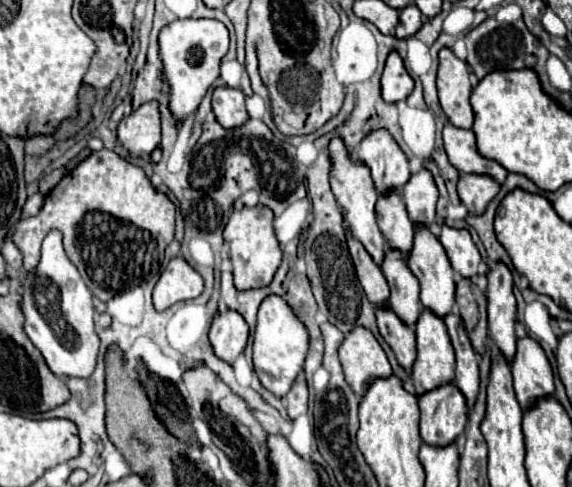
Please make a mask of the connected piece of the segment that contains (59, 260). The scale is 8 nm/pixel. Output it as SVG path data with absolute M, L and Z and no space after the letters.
M52 230L42 244L38 268L24 280L22 292L24 330L34 346L42 352L48 368L60 378L88 378L96 370L100 338L94 330L92 294L78 270L66 258L60 232Z

